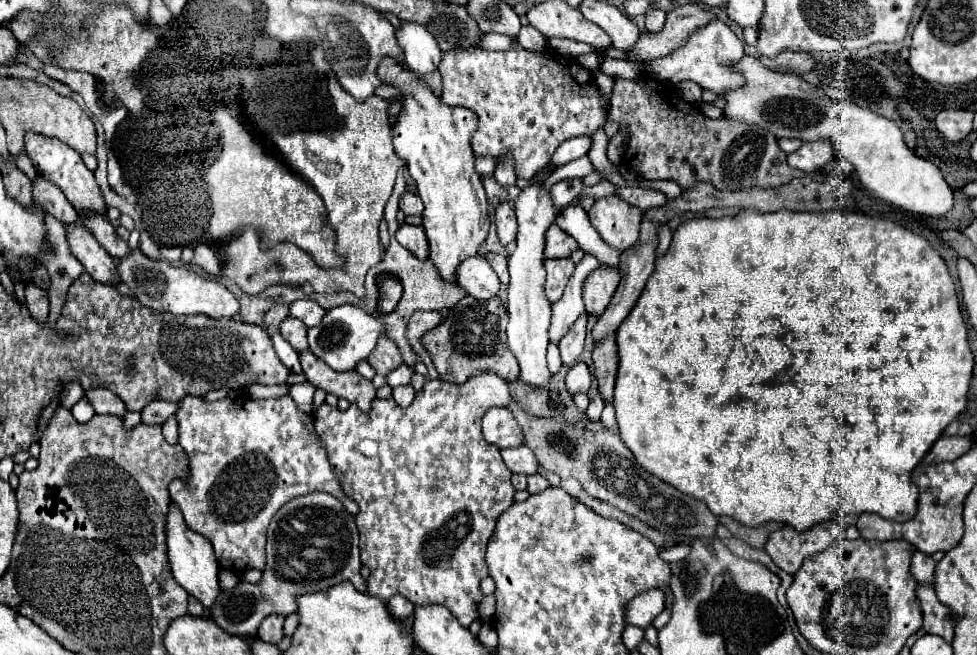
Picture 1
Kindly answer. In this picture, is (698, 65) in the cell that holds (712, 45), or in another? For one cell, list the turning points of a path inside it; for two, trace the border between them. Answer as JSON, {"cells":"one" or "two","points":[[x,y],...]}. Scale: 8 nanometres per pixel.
{"cells":"one","points":[[702,65]]}

